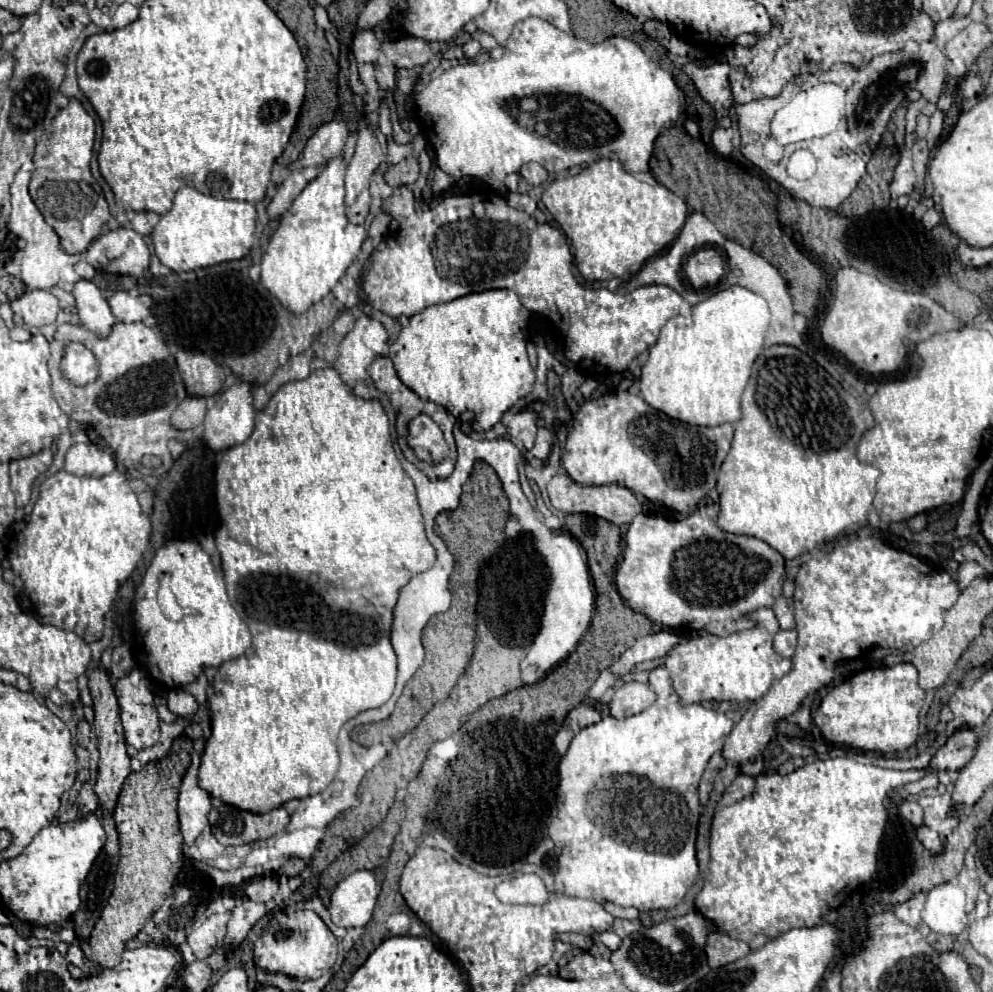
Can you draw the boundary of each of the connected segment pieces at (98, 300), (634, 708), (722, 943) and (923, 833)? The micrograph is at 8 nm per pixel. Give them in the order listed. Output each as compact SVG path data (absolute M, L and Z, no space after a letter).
M80 280L74 286L76 310L80 316L80 324L86 326L98 338L106 338L116 324L116 318L108 308L106 298L100 294L98 286L90 280Z
M626 682L622 684L614 696L612 696L612 716L622 720L634 714L640 714L642 710L646 710L648 706L652 706L656 700L656 694L650 690L648 684L642 682Z
M722 932L708 934L708 942L706 942L704 950L706 950L706 956L708 956L710 968L720 968L724 964L730 964L732 960L744 958L750 952L746 942L734 940L728 934L722 934Z
M918 826L918 828L916 828L916 836L918 836L918 840L920 840L932 854L942 852L942 840L940 840L940 836L938 836L934 830L930 830L928 826Z

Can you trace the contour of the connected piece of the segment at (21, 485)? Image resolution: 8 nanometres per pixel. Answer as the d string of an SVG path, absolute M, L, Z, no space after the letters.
M44 448L42 452L22 458L22 460L14 460L10 462L10 484L12 484L12 492L16 494L16 506L24 508L30 502L30 494L32 494L32 484L34 480L44 474L52 464L52 450Z

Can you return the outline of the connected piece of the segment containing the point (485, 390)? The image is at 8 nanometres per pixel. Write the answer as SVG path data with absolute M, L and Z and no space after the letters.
M512 290L468 294L452 302L430 306L422 314L414 314L410 322L400 330L398 338L390 344L388 356L394 362L400 380L420 398L444 406L452 416L458 416L464 410L472 410L476 412L474 430L490 430L496 422L500 422L502 414L516 400L532 392L534 370L528 362L524 336L528 316L530 312L520 304L518 296Z

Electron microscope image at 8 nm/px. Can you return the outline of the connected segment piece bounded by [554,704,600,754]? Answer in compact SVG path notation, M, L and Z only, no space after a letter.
M584 704L572 708L570 714L566 716L566 720L562 722L558 734L554 736L554 746L556 746L556 750L558 750L560 754L566 754L566 750L568 750L572 738L574 738L582 728L586 728L586 726L590 726L590 724L596 724L596 722L600 722L600 714L598 714L594 708L588 708L588 706L584 706Z

